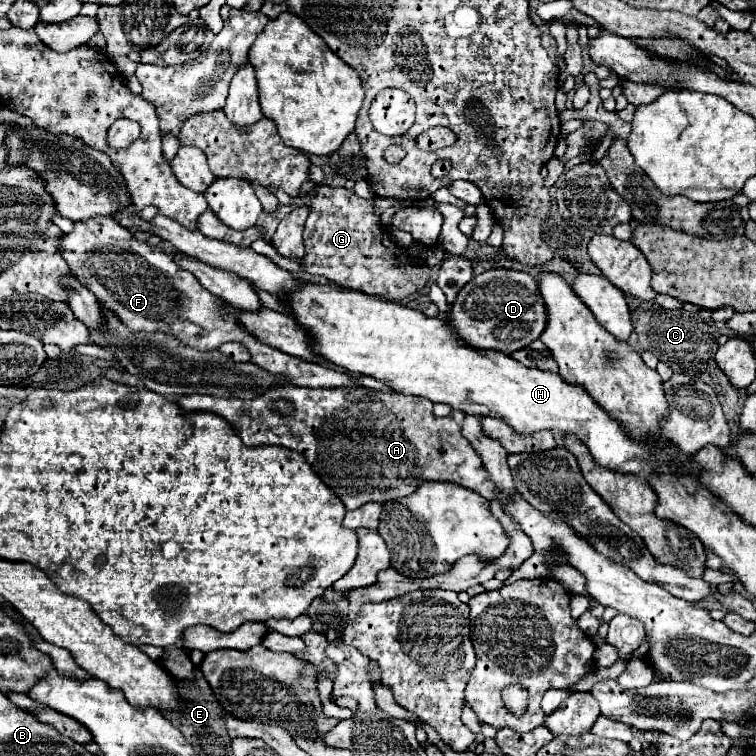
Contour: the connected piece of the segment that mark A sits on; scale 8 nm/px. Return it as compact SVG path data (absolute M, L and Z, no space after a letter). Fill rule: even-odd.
M275 386L265 390L261 396L253 400L241 398L219 398L211 394L187 394L175 400L183 412L201 410L213 412L225 418L241 438L245 446L263 446L275 444L297 450L311 464L313 472L337 494L337 498L345 504L347 510L357 510L367 502L387 502L395 498L403 498L411 494L415 486L423 480L437 482L455 482L465 488L479 492L485 498L491 498L491 478L483 470L479 456L471 448L471 444L461 436L459 426L451 416L437 418L433 414L433 402L417 396L403 394L383 394L369 388L299 388L299 386ZM277 398L291 400L295 404L295 412L289 416L281 416L273 410L271 402Z

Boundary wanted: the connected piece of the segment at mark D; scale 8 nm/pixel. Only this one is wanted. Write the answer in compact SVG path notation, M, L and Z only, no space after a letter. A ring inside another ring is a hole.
M495 268L481 276L475 276L467 286L463 286L445 314L447 322L455 326L453 330L469 346L479 350L499 350L503 354L513 354L523 346L529 346L543 332L547 314L543 310L543 298L539 298L539 288L533 276L527 272Z

